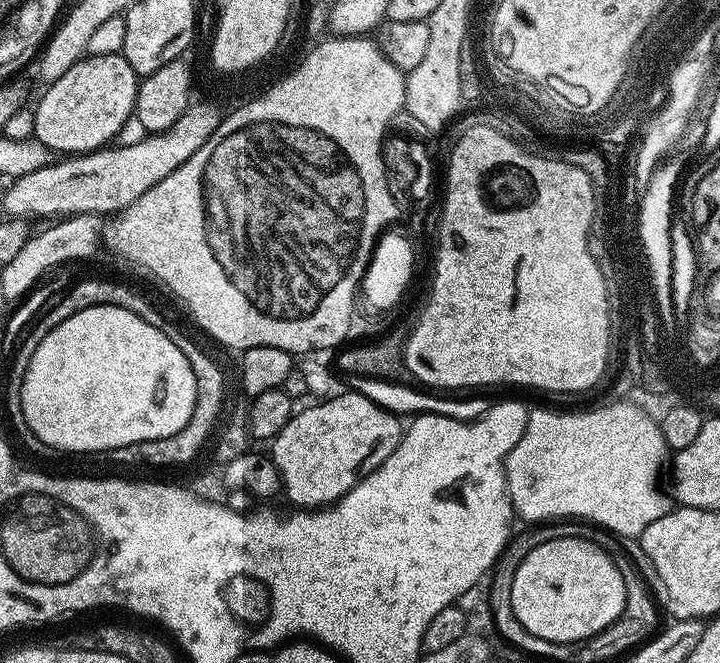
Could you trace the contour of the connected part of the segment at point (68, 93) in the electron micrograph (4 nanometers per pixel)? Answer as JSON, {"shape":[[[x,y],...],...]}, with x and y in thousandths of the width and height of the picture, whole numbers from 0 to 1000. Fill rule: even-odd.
{"shape":[[[147,81],[146,84],[118,83],[86,118],[71,122],[61,139],[61,146],[56,151],[56,158],[49,158],[50,170],[50,202],[49,210],[56,211],[67,225],[78,232],[115,232],[131,229],[136,223],[146,222],[153,213],[160,210],[164,196],[185,173],[189,161],[189,134],[192,131],[192,116],[189,109],[175,94],[171,81],[160,84]]]}

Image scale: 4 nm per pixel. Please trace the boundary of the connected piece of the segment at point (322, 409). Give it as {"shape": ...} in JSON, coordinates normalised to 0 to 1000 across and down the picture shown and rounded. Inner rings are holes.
{"shape":[[[485,588],[433,606],[418,621],[415,617],[375,670],[376,691],[389,710],[393,747],[411,759],[407,762],[422,766],[454,763],[472,754],[501,718],[525,709],[547,685],[558,656],[556,637],[554,626]]]}

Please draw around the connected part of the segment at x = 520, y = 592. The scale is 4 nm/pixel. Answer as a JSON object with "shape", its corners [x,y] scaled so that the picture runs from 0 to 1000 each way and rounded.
{"shape":[[[806,810],[774,811],[742,824],[725,842],[708,908],[736,956],[767,970],[797,970],[831,956],[864,926],[872,887],[868,864],[828,817]]]}

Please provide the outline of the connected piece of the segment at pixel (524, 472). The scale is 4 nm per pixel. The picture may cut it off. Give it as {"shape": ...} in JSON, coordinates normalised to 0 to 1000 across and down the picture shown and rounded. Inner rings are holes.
{"shape":[[[825,614],[814,621],[765,621],[761,615],[750,615],[746,621],[744,617],[735,620],[733,641],[725,661],[700,692],[700,719],[706,735],[706,748],[711,754],[711,771],[721,783],[724,778],[725,783],[742,784],[740,787],[767,787],[774,781],[804,781],[811,787],[826,787],[833,796],[843,798],[857,810],[886,811],[894,804],[897,793],[903,793],[903,787],[914,787],[914,781],[919,781],[919,775],[925,775],[931,769],[929,744],[924,738],[924,744],[917,738],[917,704],[921,700],[924,704],[925,700],[922,682],[925,683],[925,671],[917,653],[917,643],[901,638],[901,633],[896,632],[890,621],[883,620],[883,615],[857,614],[838,621],[831,621]]]}

